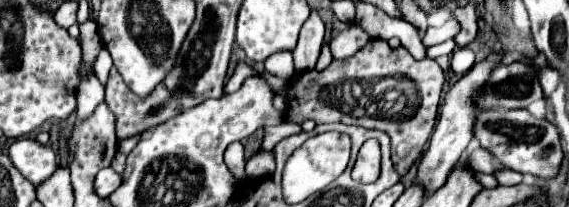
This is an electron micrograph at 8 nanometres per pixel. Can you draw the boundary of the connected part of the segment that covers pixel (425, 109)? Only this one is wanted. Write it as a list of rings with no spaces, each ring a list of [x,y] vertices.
[[[371,39],[355,55],[331,61],[323,71],[297,71],[289,79],[289,111],[285,121],[301,125],[311,119],[315,123],[345,123],[367,129],[385,131],[391,137],[391,161],[399,175],[417,161],[411,149],[423,149],[433,131],[439,93],[443,87],[443,71],[437,61],[417,61],[405,47],[391,49],[385,39]]]

